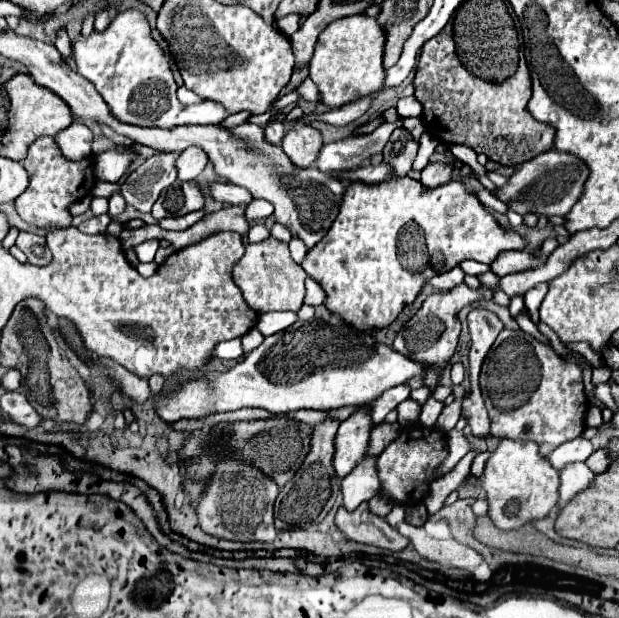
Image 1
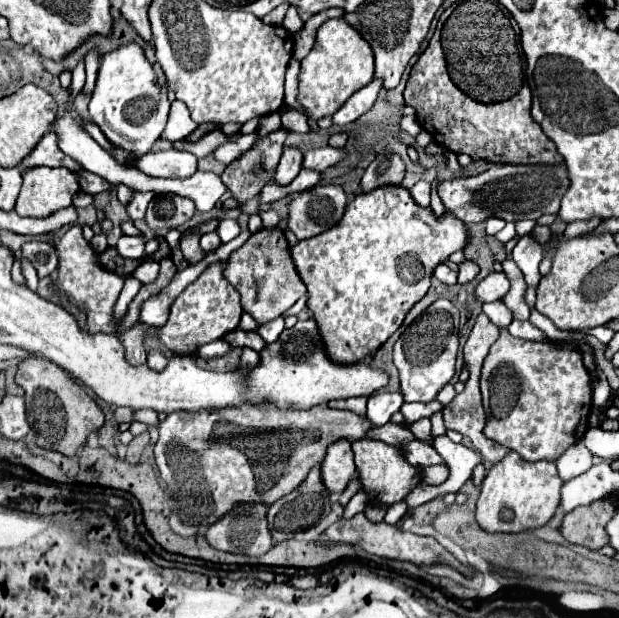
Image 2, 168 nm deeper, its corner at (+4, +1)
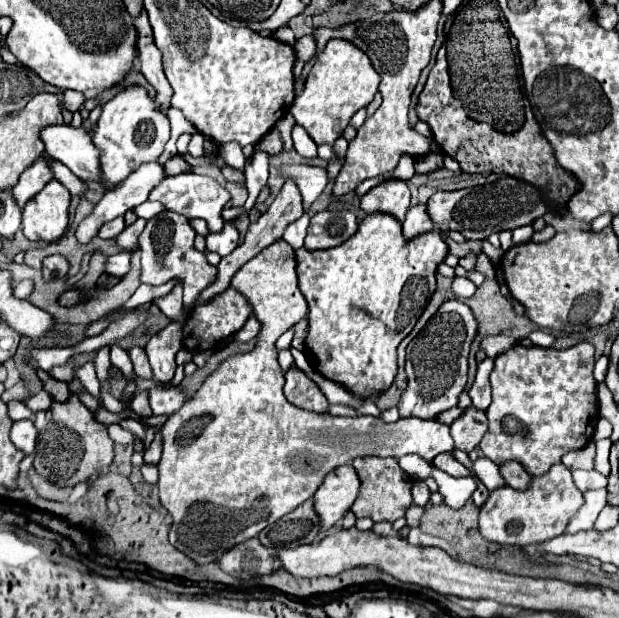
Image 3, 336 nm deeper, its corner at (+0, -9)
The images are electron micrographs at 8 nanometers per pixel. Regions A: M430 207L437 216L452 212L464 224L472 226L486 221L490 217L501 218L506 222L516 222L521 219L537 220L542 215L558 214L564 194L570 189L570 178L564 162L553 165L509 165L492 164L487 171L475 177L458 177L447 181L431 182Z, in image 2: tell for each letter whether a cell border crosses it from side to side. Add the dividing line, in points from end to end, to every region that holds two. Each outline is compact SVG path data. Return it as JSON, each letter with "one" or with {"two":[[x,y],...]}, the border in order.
{"A":{"two":[[442,182],[437,188],[437,195],[448,210]]}}

